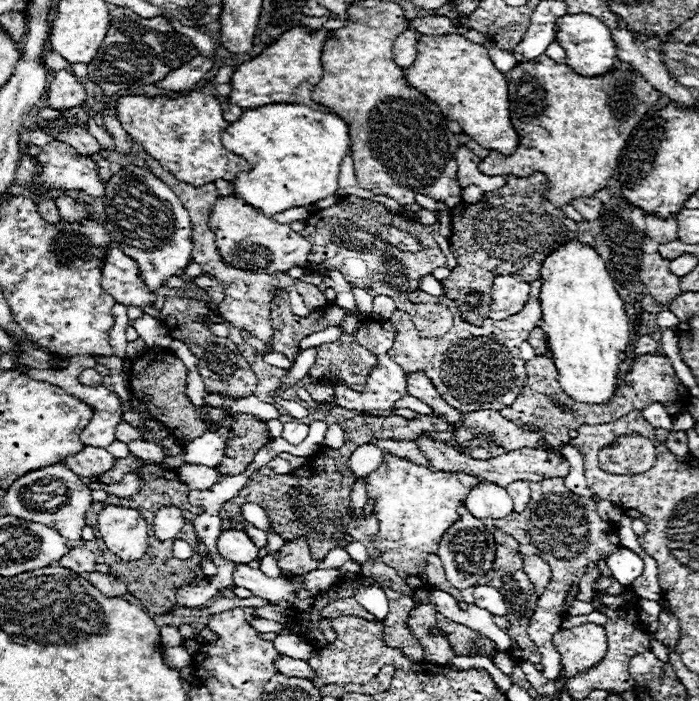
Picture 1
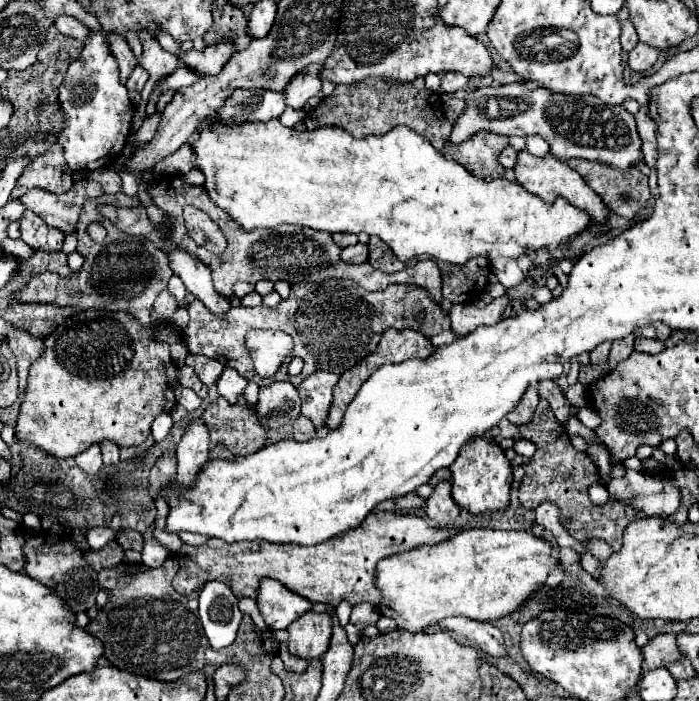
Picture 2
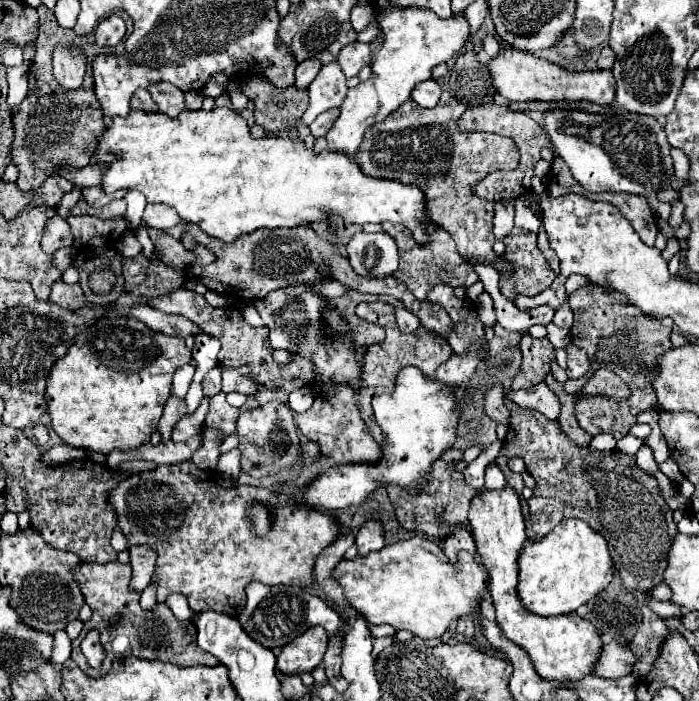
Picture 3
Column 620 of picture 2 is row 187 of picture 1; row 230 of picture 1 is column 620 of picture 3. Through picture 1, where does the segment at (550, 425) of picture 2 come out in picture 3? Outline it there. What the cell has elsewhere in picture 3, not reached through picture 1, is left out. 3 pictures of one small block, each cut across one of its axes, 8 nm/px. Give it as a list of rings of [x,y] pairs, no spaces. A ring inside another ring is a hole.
[[[508,398],[504,402],[512,418],[500,454],[506,458],[522,458],[526,470],[536,480],[534,496],[528,500],[532,530],[538,536],[546,536],[560,520],[568,516],[582,518],[606,538],[626,590],[650,596],[652,588],[662,584],[666,556],[678,534],[676,522],[670,510],[666,510],[664,498],[658,494],[656,478],[640,470],[634,456],[618,450],[598,454],[592,448],[580,448],[562,432],[556,420],[520,408]]]

